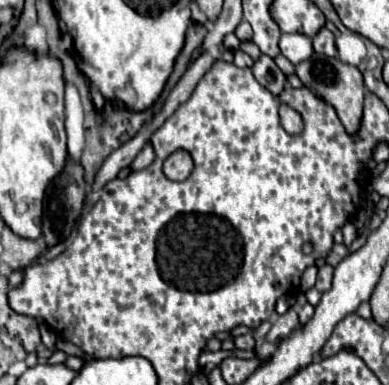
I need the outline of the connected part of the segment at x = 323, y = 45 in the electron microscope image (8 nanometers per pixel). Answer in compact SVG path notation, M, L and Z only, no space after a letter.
M323 27L311 41L313 41L313 49L315 49L315 53L319 53L319 55L327 55L327 57L337 57L335 37L333 37L333 33L331 33L327 27Z

